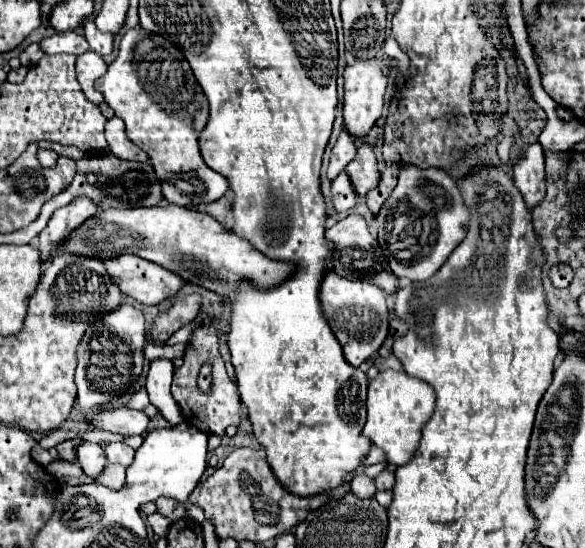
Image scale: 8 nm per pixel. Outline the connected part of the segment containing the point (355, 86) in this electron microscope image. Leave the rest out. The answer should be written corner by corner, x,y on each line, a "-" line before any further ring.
356,59
354,65
344,69
344,127
354,137
362,137
370,131
376,119
382,113
384,91
388,85
388,69
384,61
372,59

